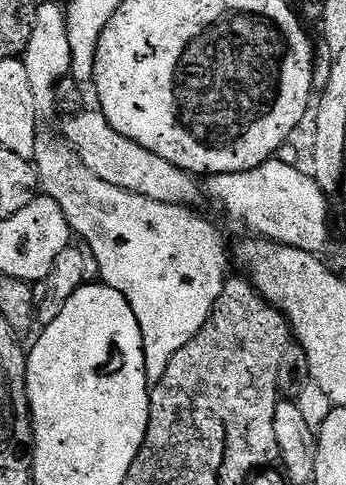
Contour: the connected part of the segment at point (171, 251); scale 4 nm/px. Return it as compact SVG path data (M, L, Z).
M42 134L38 138L35 168L40 190L48 195L50 199L54 199L59 205L59 209L63 209L63 217L67 217L70 232L76 238L78 235L79 238L85 239L86 244L84 243L84 246L87 248L88 254L93 257L93 262L96 264L96 274L99 276L100 282L111 289L115 289L119 293L123 293L127 305L131 307L131 313L135 313L135 321L139 323L139 329L141 330L143 357L145 358L145 377L151 385L158 383L167 373L167 365L171 365L171 357L175 357L175 353L179 353L179 349L183 349L183 345L187 345L187 341L191 341L195 337L195 333L199 333L199 329L203 329L203 325L209 320L210 315L213 314L215 301L219 301L219 293L225 287L227 276L230 274L228 271L229 263L231 267L231 251L228 246L225 248L225 239L221 236L220 229L211 220L204 219L199 212L193 211L197 209L194 209L192 206L182 205L180 203L149 201L147 197L143 197L142 195L136 195L130 191L123 193L115 185L107 185L107 181L95 177L83 165L81 158L74 153L73 148L65 142L64 138L58 136L56 139L53 135Z

